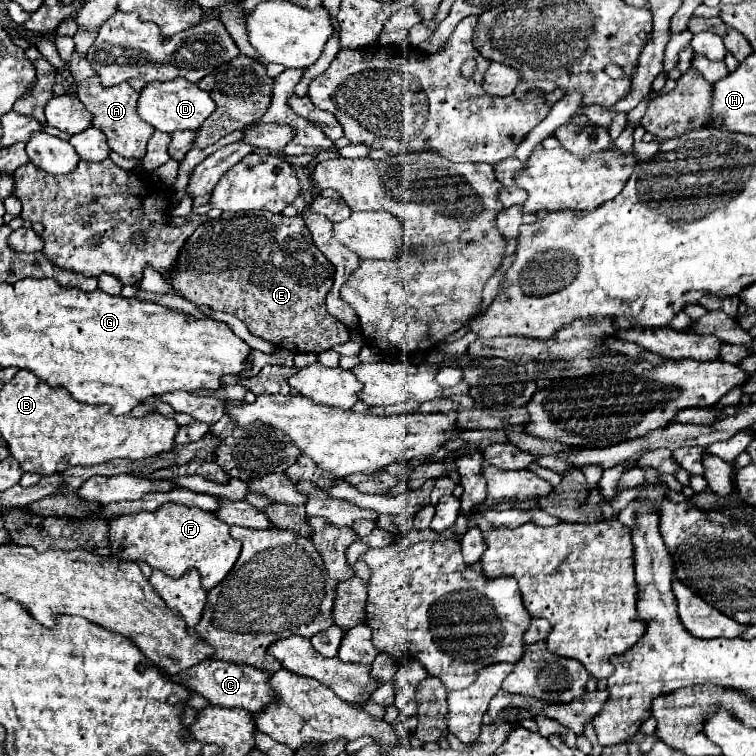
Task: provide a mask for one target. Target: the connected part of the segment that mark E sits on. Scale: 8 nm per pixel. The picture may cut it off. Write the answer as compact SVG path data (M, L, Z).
M223 212L219 218L215 220L209 220L207 224L199 226L195 230L195 234L187 240L187 246L183 248L183 254L179 254L179 262L175 264L175 270L171 274L171 278L167 280L173 290L177 290L181 296L185 296L187 300L191 300L193 304L201 306L209 306L211 310L219 310L219 312L227 312L227 314L233 314L237 316L253 336L259 336L267 342L273 342L277 348L283 348L283 350L291 350L291 352L325 352L325 350L331 350L335 344L343 344L349 340L349 330L337 320L333 318L327 308L325 308L325 296L327 292L331 290L331 284L333 284L333 276L335 274L335 268L331 266L331 262L327 262L327 258L317 250L317 246L311 242L311 234L303 222L301 216L283 216L283 214L271 214L271 212Z

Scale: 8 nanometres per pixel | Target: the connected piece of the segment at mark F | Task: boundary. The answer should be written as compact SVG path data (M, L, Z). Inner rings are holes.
M163 504L155 512L139 512L119 518L111 532L111 550L123 560L145 560L151 568L179 578L187 568L197 568L203 590L215 588L239 558L241 542L231 538L229 524L221 522L213 512L189 508L183 504ZM117 530L117 532L115 532Z

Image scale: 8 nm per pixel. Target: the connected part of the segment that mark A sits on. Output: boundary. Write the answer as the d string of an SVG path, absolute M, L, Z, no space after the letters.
M99 76L87 78L77 84L77 96L83 102L83 106L93 114L93 126L105 130L111 150L125 156L125 158L131 158L131 156L143 158L147 140L155 132L155 130L151 130L151 126L147 126L147 122L143 122L139 118L135 94L139 94L139 92L135 92L127 82L121 82L111 88L103 88Z

